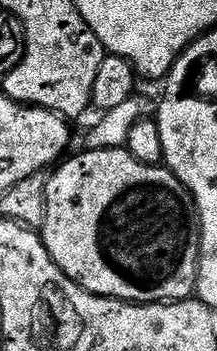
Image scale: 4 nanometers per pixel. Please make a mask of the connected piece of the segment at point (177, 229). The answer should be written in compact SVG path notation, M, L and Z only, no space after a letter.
M125 147L79 152L59 160L46 177L40 236L56 267L88 292L121 301L193 298L198 212L177 175L162 163L145 165Z

